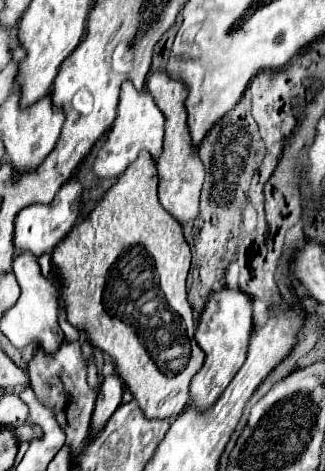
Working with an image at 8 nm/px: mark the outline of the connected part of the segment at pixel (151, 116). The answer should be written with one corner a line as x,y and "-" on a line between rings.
125,82
121,88
121,102
119,102
117,118
113,126
109,128
105,144
101,146
95,158
93,174
97,178
117,178
125,170
125,166
131,164
139,156
141,150
147,150
151,158
157,160
163,150
163,128
165,128
165,116
157,108
151,94
147,94
145,90
137,92
129,82

